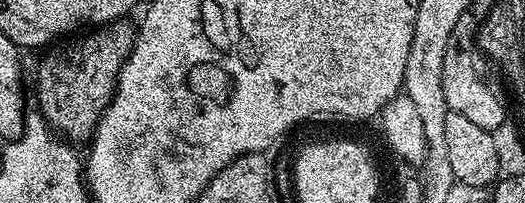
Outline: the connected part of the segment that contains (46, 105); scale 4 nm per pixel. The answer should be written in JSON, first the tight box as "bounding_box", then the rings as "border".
{"bounding_box":[37,18,135,144],"border":[[[124,18],[114,19],[112,23],[74,34],[50,46],[37,67],[40,114],[44,115],[50,128],[64,136],[70,144],[84,144],[92,140],[93,130],[101,120],[101,114],[109,108],[121,66],[131,53],[135,38],[134,24],[125,22],[129,21]]]}

